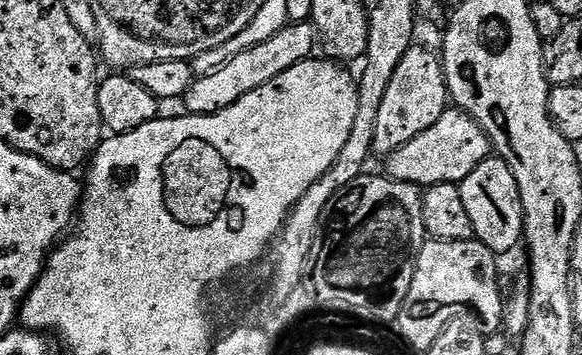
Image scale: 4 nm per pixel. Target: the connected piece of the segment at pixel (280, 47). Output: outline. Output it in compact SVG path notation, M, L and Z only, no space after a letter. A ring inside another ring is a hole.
M313 20L290 21L279 33L272 35L272 39L264 39L264 43L248 47L248 51L240 51L240 55L228 59L228 63L224 63L224 67L220 67L215 73L195 77L186 94L180 99L180 105L183 105L186 108L183 110L192 117L224 111L224 107L232 107L236 99L244 99L248 91L256 91L256 87L272 83L276 75L284 75L288 67L296 67L296 63L311 60L318 44L318 33L314 30Z

